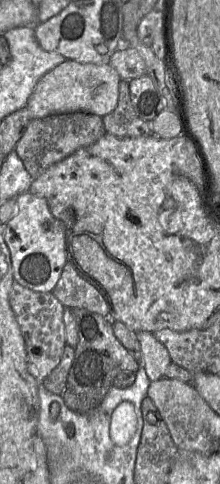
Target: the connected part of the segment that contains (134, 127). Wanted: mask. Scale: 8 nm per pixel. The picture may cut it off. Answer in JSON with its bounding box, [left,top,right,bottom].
[102,81,153,137]

